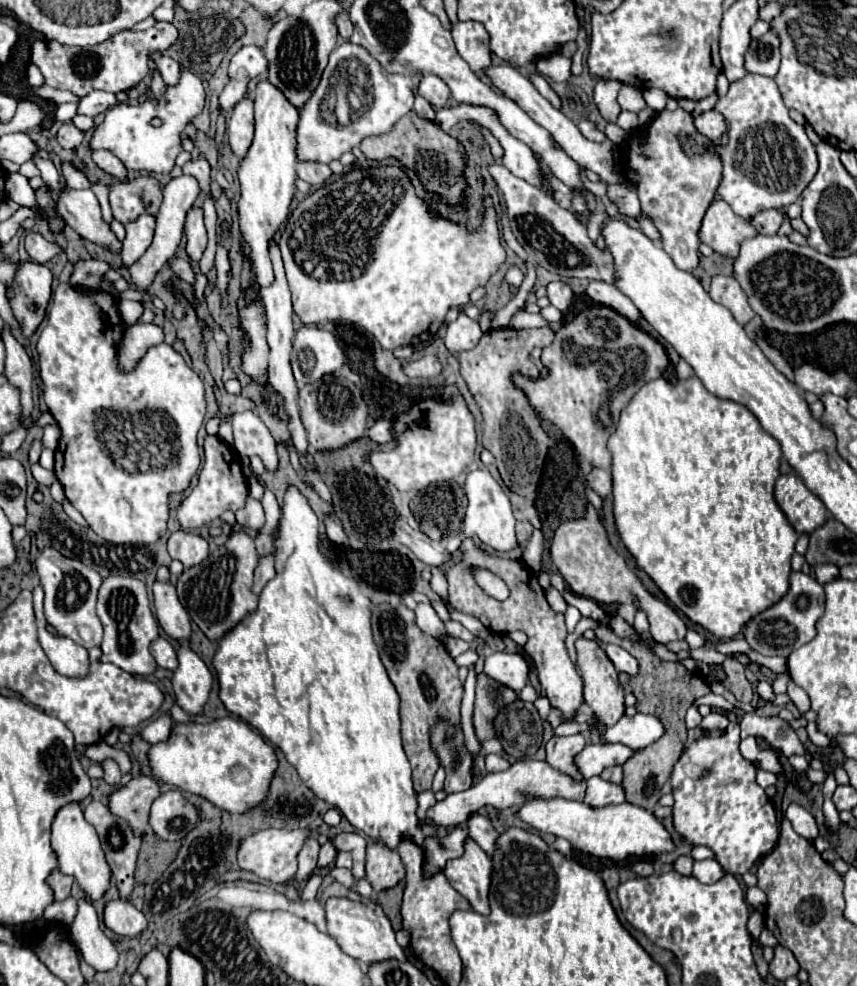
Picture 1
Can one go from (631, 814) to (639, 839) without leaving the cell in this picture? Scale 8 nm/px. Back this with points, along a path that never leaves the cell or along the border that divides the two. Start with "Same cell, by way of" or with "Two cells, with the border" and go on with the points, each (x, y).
Same cell, by way of (634, 828)

